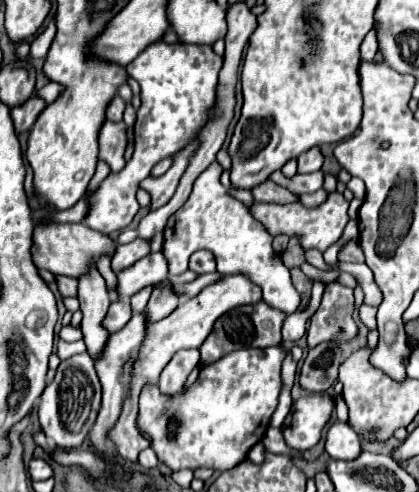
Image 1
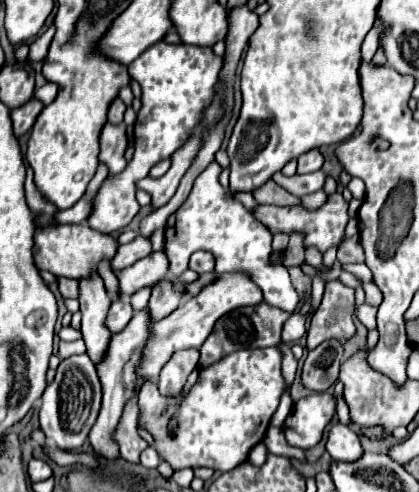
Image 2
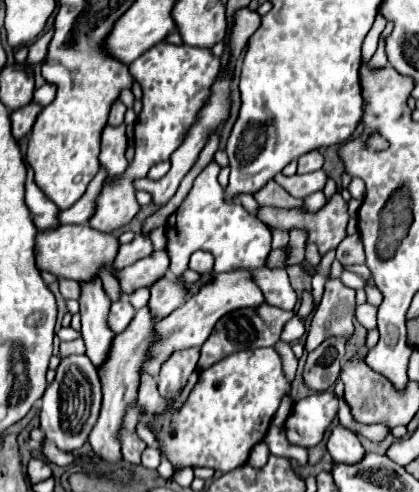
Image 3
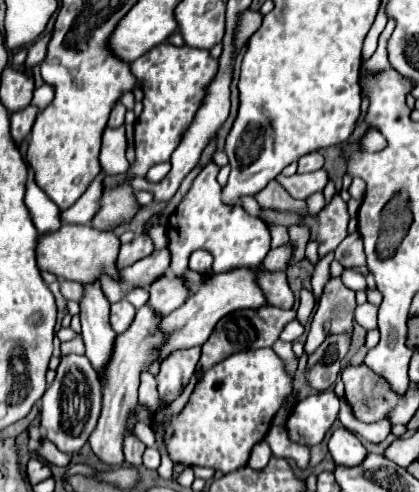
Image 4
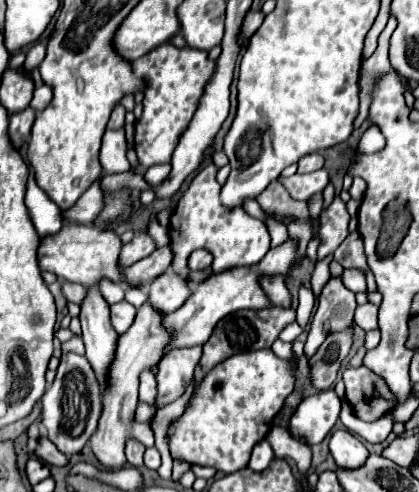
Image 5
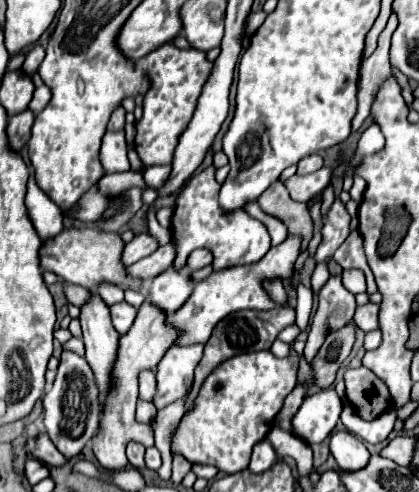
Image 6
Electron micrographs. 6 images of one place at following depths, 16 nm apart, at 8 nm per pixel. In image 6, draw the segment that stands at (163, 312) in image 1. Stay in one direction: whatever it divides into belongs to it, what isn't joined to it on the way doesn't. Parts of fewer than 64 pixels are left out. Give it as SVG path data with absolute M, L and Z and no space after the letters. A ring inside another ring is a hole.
M188 266L184 268L184 272L168 268L164 274L156 276L148 286L150 302L164 312L174 312L176 308L180 308L180 304L184 304L192 294L190 272L192 270Z

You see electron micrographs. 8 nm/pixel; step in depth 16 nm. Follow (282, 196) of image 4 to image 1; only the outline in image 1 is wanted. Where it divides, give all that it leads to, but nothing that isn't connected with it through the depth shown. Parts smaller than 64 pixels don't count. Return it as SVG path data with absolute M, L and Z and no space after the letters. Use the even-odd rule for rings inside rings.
M264 180L262 184L254 186L252 196L256 202L276 202L276 204L286 204L286 202L298 200L290 190L286 190L284 186L278 186L272 180Z

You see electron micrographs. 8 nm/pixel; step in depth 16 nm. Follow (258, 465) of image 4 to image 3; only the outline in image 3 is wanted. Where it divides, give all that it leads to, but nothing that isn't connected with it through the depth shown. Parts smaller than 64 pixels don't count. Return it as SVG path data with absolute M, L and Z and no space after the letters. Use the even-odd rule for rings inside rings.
M262 442L262 444L256 444L256 448L252 448L248 462L250 462L254 468L262 468L262 466L266 464L268 456L270 456L270 452L268 452L268 446Z

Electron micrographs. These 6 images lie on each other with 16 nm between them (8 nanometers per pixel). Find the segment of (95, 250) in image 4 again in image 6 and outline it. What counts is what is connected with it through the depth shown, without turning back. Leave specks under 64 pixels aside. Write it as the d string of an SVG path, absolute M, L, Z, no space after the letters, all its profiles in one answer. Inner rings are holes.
M64 228L54 238L48 238L42 242L40 248L40 268L54 272L58 278L64 278L66 282L80 284L84 288L94 288L100 282L108 280L112 284L122 284L132 290L140 290L140 280L130 280L124 272L124 266L120 262L120 252L124 248L124 242L114 232L102 232L96 228Z

